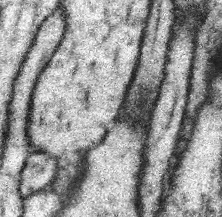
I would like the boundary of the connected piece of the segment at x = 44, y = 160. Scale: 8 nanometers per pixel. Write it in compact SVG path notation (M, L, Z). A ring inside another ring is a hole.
M35 150L30 153L21 174L21 193L29 196L43 190L53 182L57 174L56 159Z

